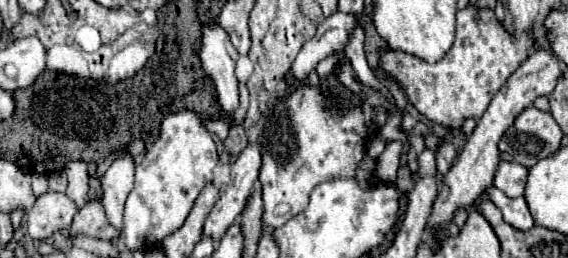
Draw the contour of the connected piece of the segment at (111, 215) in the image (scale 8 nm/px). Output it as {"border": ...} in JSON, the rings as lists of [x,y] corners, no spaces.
{"border":[[[123,147],[121,159],[117,159],[103,175],[101,187],[103,187],[103,207],[107,213],[109,223],[117,229],[123,231],[123,205],[127,195],[133,189],[133,171],[135,171],[135,163],[133,159],[125,153],[127,147]]]}

